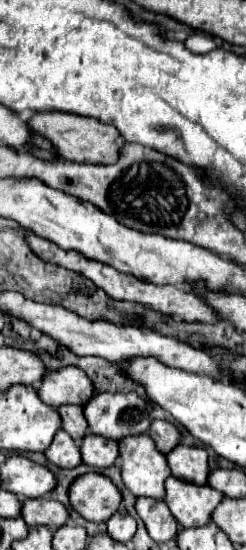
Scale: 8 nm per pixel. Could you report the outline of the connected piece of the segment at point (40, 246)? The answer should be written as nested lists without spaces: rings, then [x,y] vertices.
[[[26,232],[26,244],[32,248],[32,252],[40,258],[40,260],[46,260],[50,264],[58,264],[62,268],[68,268],[72,272],[78,272],[86,278],[90,278],[98,288],[102,288],[108,296],[112,296],[114,300],[132,300],[132,302],[138,302],[138,304],[144,304],[144,306],[150,306],[162,314],[170,314],[170,316],[176,316],[176,318],[182,318],[182,320],[198,320],[198,322],[214,322],[216,320],[216,314],[198,298],[194,296],[192,292],[186,292],[182,288],[176,288],[176,286],[160,286],[160,284],[152,284],[152,282],[144,282],[136,276],[128,276],[124,272],[116,272],[114,268],[106,266],[106,264],[100,264],[96,260],[90,260],[86,256],[82,256],[80,252],[76,250],[62,250],[58,248],[56,244],[36,236],[34,232]]]

